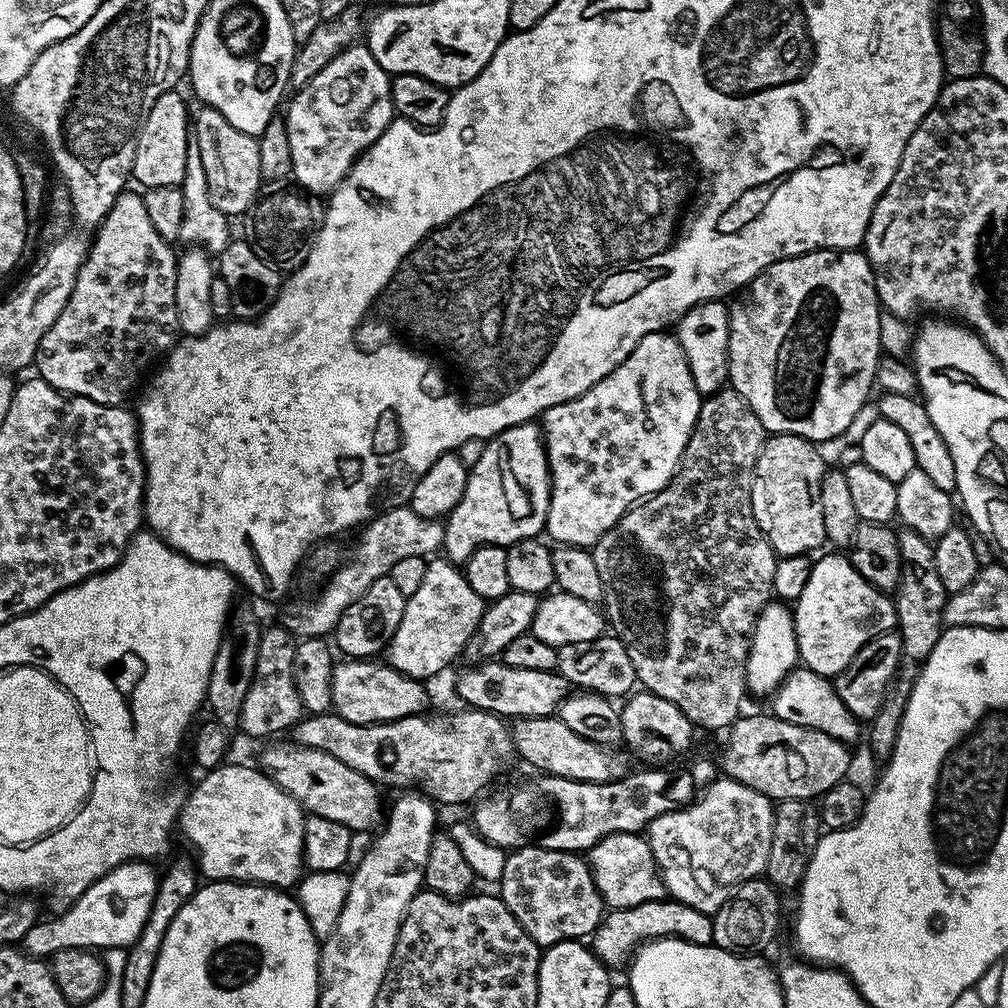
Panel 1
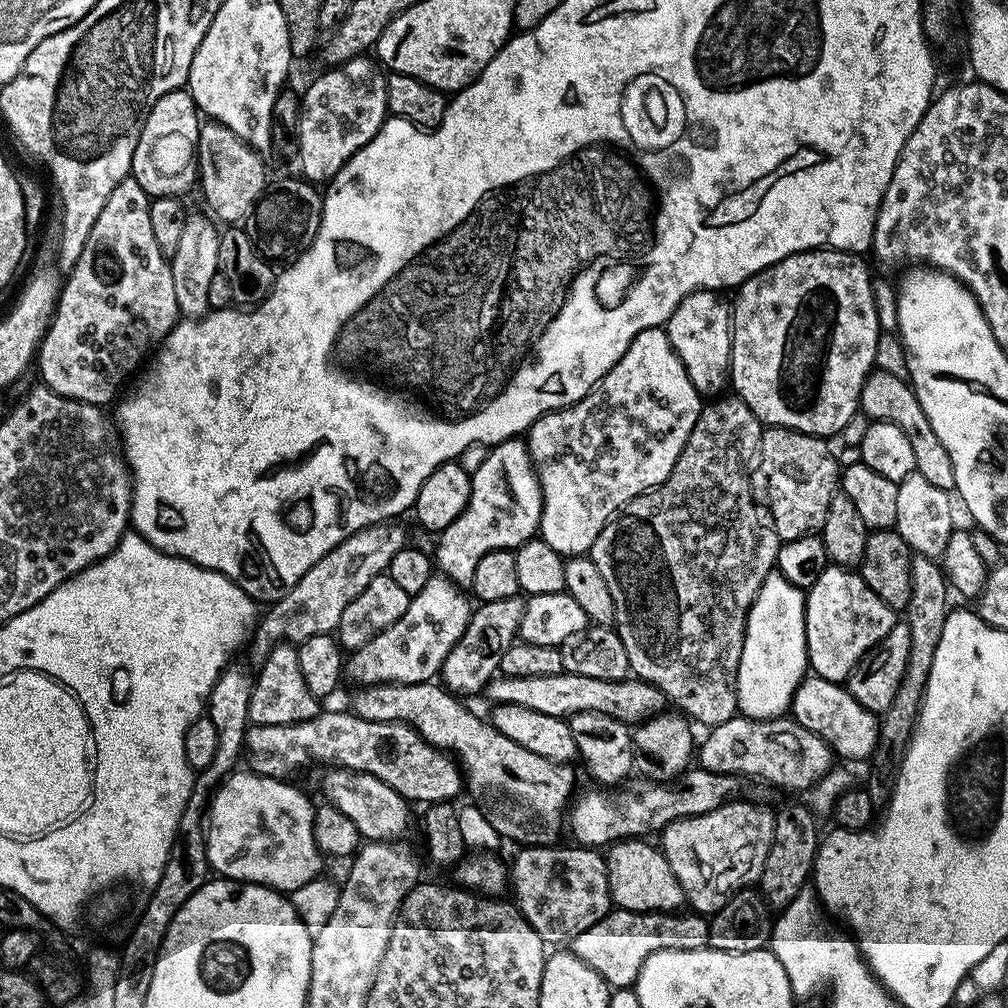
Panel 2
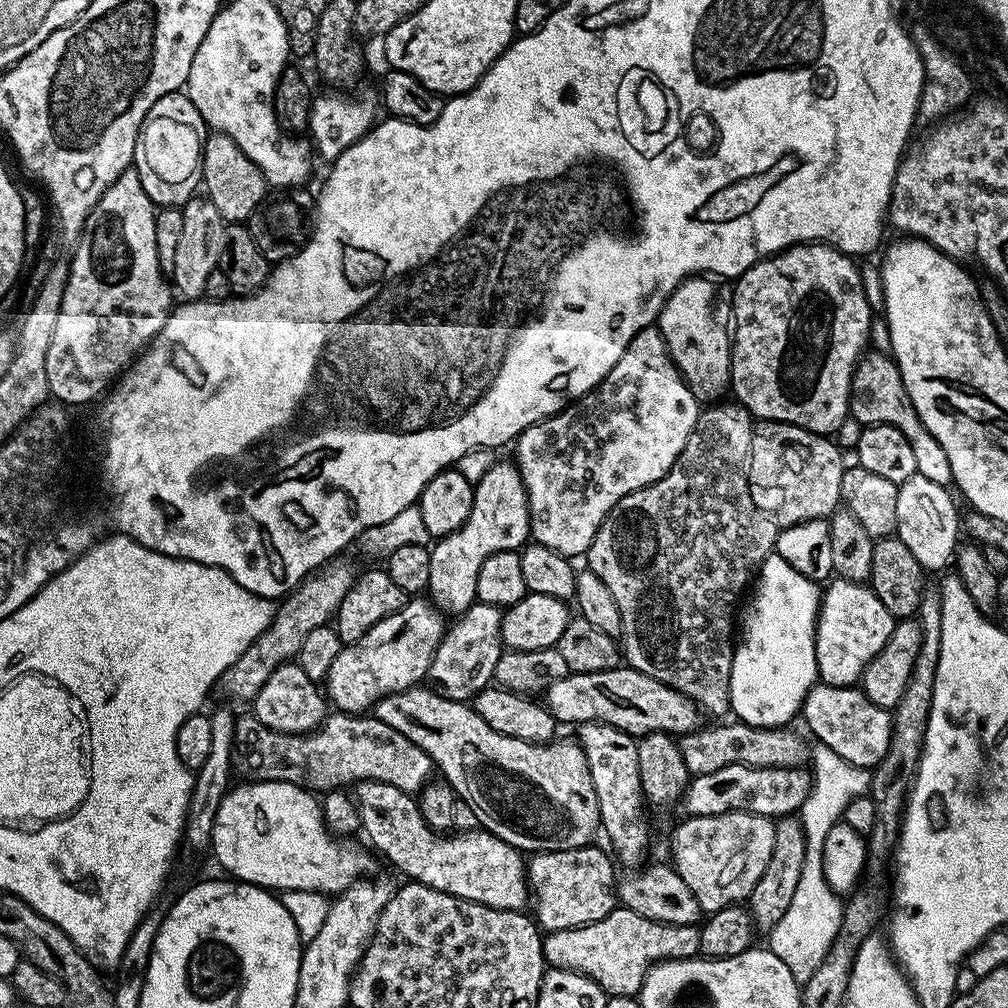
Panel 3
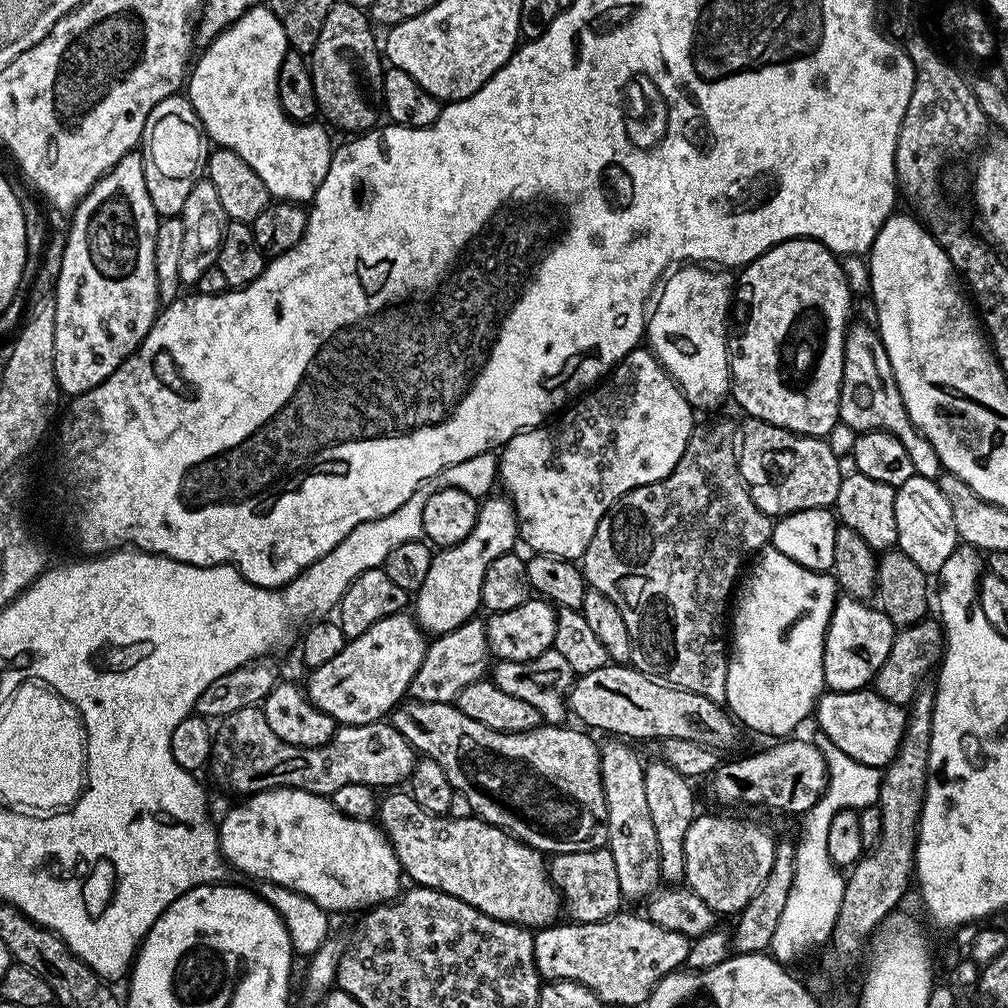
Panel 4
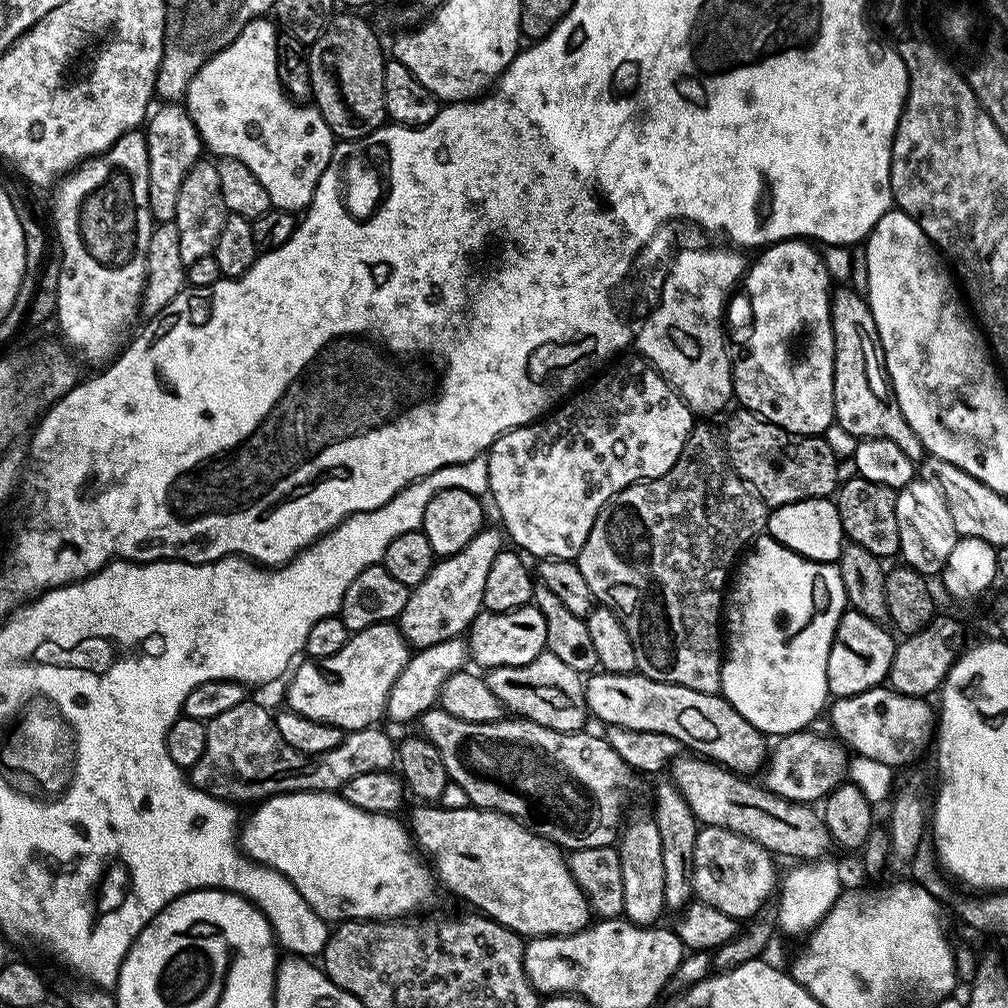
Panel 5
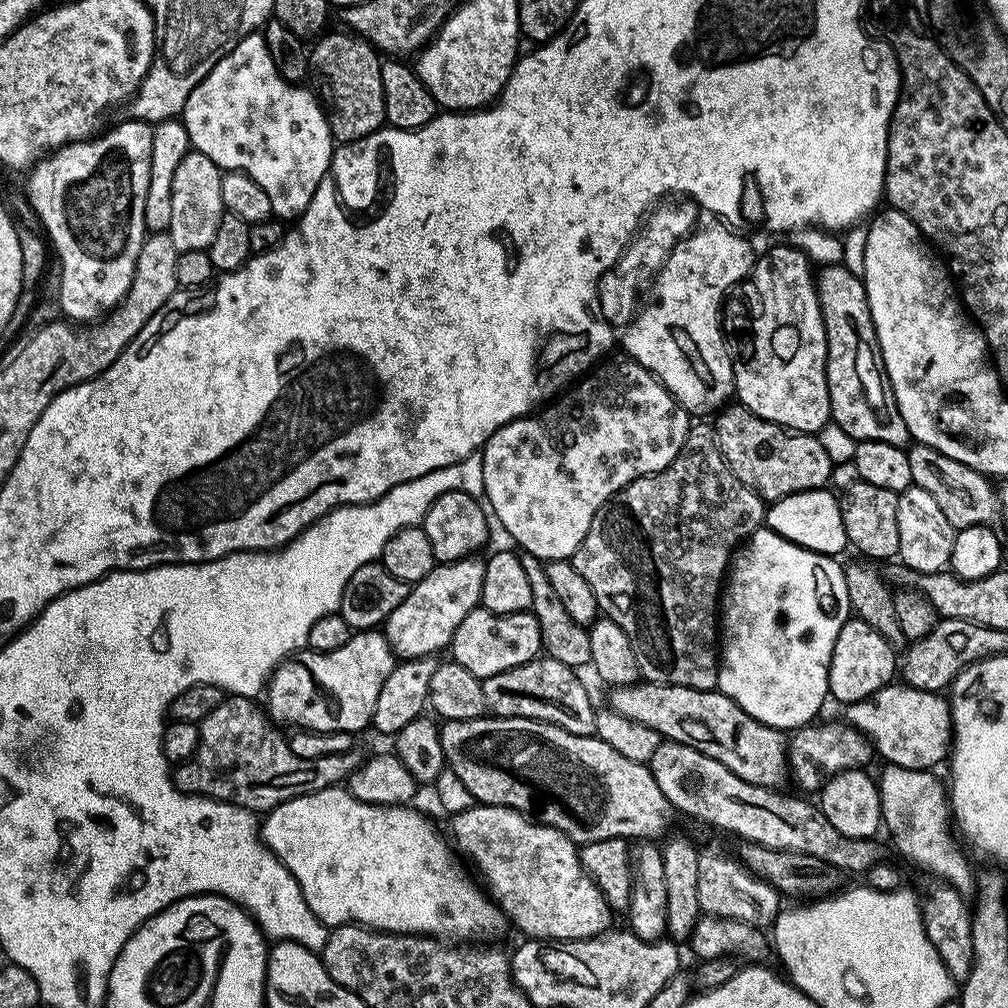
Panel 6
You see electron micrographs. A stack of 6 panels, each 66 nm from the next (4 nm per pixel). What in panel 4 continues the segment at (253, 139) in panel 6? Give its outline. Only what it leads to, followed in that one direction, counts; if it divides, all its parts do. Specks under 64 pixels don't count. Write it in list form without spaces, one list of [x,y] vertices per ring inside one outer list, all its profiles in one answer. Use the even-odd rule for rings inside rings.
[[[254,7],[224,29],[205,48],[208,49],[201,54],[200,61],[191,65],[186,80],[186,95],[198,114],[205,137],[211,143],[213,140],[216,148],[225,148],[238,154],[238,158],[242,158],[242,162],[246,162],[246,166],[250,166],[250,170],[254,170],[254,174],[266,182],[269,197],[301,206],[315,200],[318,186],[322,186],[330,170],[334,143],[328,137],[329,129],[323,123],[297,123],[283,112],[279,102],[278,74],[284,56],[290,49],[286,30],[282,30],[282,22],[278,22],[271,7]]]

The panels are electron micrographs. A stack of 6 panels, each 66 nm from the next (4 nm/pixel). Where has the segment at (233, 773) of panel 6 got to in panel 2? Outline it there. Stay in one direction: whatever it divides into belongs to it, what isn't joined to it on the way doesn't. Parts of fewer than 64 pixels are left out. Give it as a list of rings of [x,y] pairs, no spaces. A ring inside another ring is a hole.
[[[322,710],[314,718],[310,718],[306,722],[298,722],[297,724],[287,724],[286,726],[270,726],[269,724],[252,724],[248,732],[244,735],[244,751],[247,767],[251,771],[257,772],[259,776],[274,776],[277,778],[288,778],[291,772],[296,772],[299,768],[304,768],[307,764],[324,764],[323,766],[331,766],[333,768],[349,768],[355,772],[365,772],[366,774],[374,774],[374,778],[382,778],[382,782],[386,782],[386,786],[394,786],[394,790],[398,790],[398,794],[402,794],[405,800],[415,802],[415,800],[424,800],[425,805],[437,802],[455,801],[455,796],[462,792],[462,772],[458,767],[457,761],[453,759],[449,753],[434,747],[430,742],[422,739],[415,730],[408,724],[395,724],[394,722],[370,722],[366,718],[356,715],[351,710],[345,712],[328,712]]]

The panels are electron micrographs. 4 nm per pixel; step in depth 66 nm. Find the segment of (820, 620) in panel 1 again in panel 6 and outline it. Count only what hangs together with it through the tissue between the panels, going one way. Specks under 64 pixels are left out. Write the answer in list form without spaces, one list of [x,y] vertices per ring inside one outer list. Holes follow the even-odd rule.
[[[849,618],[838,630],[838,642],[834,642],[834,654],[830,658],[830,670],[828,671],[828,694],[841,706],[847,706],[870,698],[878,690],[893,683],[894,675],[898,672],[898,656],[891,644],[878,634],[866,622],[855,618]]]

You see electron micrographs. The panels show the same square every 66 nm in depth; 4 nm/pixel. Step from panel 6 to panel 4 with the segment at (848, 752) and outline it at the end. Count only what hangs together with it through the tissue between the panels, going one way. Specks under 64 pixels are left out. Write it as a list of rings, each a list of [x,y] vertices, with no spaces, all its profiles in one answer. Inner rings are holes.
[[[784,738],[765,752],[732,760],[729,764],[721,763],[707,781],[709,790],[728,804],[761,804],[776,812],[797,814],[810,811],[828,785],[828,764],[820,750],[812,745],[811,739],[792,739],[796,738]]]

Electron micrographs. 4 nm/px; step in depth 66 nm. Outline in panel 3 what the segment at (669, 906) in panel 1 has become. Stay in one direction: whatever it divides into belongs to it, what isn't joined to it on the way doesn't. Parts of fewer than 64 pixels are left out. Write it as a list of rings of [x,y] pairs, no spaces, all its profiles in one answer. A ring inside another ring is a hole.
[[[618,906],[606,918],[581,928],[549,932],[543,937],[544,959],[553,968],[565,968],[589,976],[609,997],[635,997],[648,971],[661,960],[687,960],[700,951],[700,929],[695,924],[674,926],[642,918],[634,910]]]

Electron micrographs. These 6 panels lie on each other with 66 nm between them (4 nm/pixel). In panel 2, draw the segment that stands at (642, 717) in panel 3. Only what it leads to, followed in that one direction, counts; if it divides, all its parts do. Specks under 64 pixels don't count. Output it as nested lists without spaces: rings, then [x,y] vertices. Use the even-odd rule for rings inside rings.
[[[559,672],[549,676],[505,676],[497,674],[483,688],[483,695],[492,699],[493,705],[513,704],[538,710],[538,714],[550,714],[567,718],[582,710],[598,710],[600,714],[610,714],[623,724],[635,726],[641,720],[657,715],[666,708],[666,697],[652,684],[639,678],[629,678],[618,682],[606,682],[602,678],[582,678],[578,674]]]

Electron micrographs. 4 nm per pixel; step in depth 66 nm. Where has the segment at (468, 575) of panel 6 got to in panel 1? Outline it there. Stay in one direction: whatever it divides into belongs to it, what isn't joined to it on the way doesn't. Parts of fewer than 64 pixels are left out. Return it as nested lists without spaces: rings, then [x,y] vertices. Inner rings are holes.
[[[539,423],[516,424],[487,441],[482,458],[468,473],[466,490],[443,521],[443,555],[463,566],[484,544],[507,546],[519,540],[531,540],[545,531],[552,493],[552,476],[548,473],[548,455]]]

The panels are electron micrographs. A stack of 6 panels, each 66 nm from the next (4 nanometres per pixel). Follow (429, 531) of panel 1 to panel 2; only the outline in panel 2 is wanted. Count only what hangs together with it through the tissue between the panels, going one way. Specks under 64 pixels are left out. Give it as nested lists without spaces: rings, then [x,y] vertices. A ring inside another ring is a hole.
[[[399,523],[371,524],[369,528],[358,530],[334,550],[328,551],[283,598],[275,601],[269,607],[272,609],[265,614],[264,621],[263,616],[259,621],[260,632],[268,636],[269,641],[253,646],[251,663],[259,666],[266,662],[272,647],[281,642],[299,646],[306,642],[306,638],[314,638],[314,634],[335,633],[342,610],[346,610],[346,606],[350,606],[350,602],[354,602],[354,598],[358,598],[358,594],[362,594],[374,578],[385,575],[390,558],[405,548],[404,532],[396,524]]]

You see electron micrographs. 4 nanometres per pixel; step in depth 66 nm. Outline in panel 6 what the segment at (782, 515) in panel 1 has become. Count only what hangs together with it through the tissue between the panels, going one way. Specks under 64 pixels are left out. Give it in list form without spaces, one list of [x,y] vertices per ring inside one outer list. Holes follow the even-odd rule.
[[[729,403],[719,409],[714,420],[716,444],[730,470],[765,502],[781,500],[790,494],[823,488],[831,481],[832,463],[822,450],[819,435],[794,432],[769,420],[758,418],[746,405]]]

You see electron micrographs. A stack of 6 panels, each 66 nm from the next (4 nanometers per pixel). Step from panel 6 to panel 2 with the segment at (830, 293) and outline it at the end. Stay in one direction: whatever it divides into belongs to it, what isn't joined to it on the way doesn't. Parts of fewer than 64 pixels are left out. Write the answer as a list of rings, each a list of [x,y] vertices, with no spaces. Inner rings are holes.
[[[873,371],[862,386],[859,411],[867,416],[869,421],[890,422],[910,438],[910,447],[914,450],[916,472],[930,486],[938,486],[943,492],[951,493],[955,489],[954,466],[950,462],[950,454],[942,442],[938,442],[938,434],[934,434],[934,426],[922,410],[915,392],[903,379],[899,380],[892,372]]]

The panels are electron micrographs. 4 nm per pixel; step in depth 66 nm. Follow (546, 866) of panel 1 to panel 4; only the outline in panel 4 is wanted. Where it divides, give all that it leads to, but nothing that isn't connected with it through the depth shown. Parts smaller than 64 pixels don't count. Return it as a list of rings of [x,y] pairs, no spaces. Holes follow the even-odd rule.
[[[582,846],[577,852],[557,852],[548,864],[552,885],[562,897],[562,908],[567,919],[578,924],[589,924],[615,916],[622,908],[618,878],[614,870],[614,854],[607,846]]]

